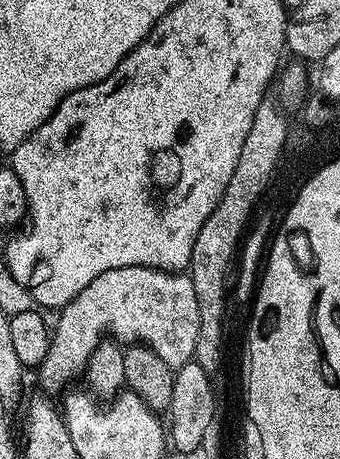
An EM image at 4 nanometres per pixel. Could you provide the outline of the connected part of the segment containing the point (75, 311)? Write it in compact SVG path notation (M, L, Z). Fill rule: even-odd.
M127 266L126 268L110 268L110 272L102 272L102 276L90 280L74 300L70 300L59 311L60 319L51 331L49 351L45 358L58 359L58 373L51 385L62 388L85 369L91 354L98 348L102 336L111 336L120 344L143 344L149 346L173 372L180 369L196 356L196 345L200 326L197 323L196 299L184 272L155 270L149 266Z

